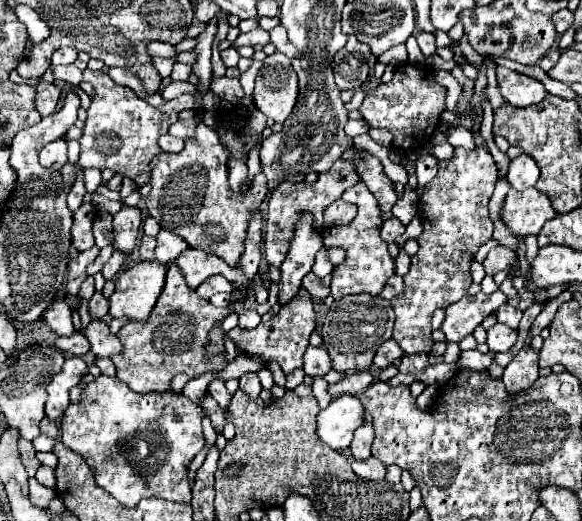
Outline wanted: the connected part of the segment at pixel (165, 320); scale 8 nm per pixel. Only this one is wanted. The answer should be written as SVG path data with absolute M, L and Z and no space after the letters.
M168 265L164 291L150 317L144 323L126 323L118 331L118 339L124 343L124 355L116 355L116 359L112 359L116 365L116 377L136 393L156 393L172 391L170 383L178 373L186 373L190 379L204 373L220 373L228 365L226 351L208 355L206 347L210 343L210 329L214 329L216 323L222 323L228 315L228 307L220 309L198 297L194 289L186 287L180 271L174 265Z

